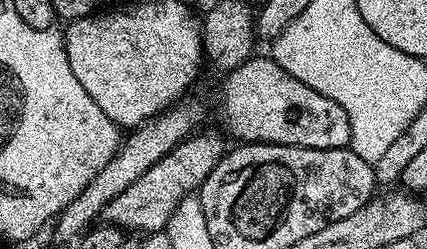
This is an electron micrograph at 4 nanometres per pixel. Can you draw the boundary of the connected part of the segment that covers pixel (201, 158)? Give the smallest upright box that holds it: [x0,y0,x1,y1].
[104,130,226,233]

